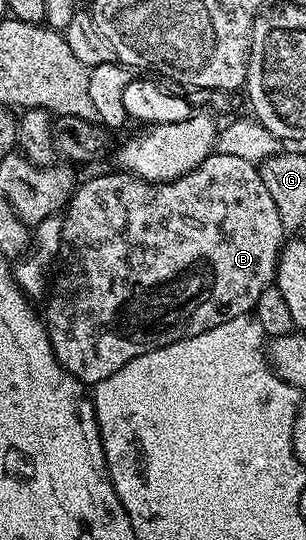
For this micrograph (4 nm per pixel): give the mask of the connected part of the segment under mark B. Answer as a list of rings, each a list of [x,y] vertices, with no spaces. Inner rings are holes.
[[[212,151],[198,166],[189,170],[176,180],[143,180],[140,176],[133,176],[130,172],[114,170],[104,176],[95,176],[78,185],[67,201],[61,219],[61,236],[59,238],[59,269],[55,272],[55,281],[51,284],[51,293],[47,296],[47,312],[45,323],[47,337],[53,348],[57,362],[73,378],[77,378],[84,386],[100,384],[109,378],[121,366],[125,366],[133,358],[155,348],[163,347],[165,342],[181,340],[184,336],[196,336],[213,326],[227,324],[229,318],[248,315],[254,309],[261,290],[272,287],[275,279],[275,267],[279,261],[279,251],[285,243],[285,229],[281,222],[281,214],[277,210],[277,202],[265,190],[265,182],[261,182],[259,169],[254,163],[243,158],[235,158],[230,154]]]

